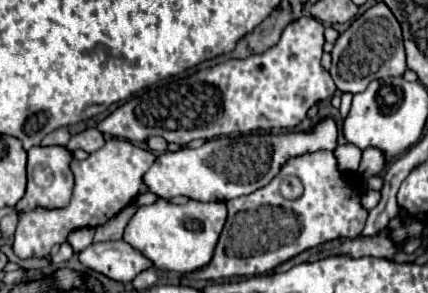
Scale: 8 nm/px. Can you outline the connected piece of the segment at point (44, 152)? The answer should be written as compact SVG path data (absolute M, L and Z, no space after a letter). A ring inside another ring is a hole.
M32 147L28 151L28 189L26 195L18 201L16 209L28 211L34 207L64 207L70 201L72 185L74 185L74 173L70 169L72 151L66 147ZM48 169L50 169L50 185L48 185Z

